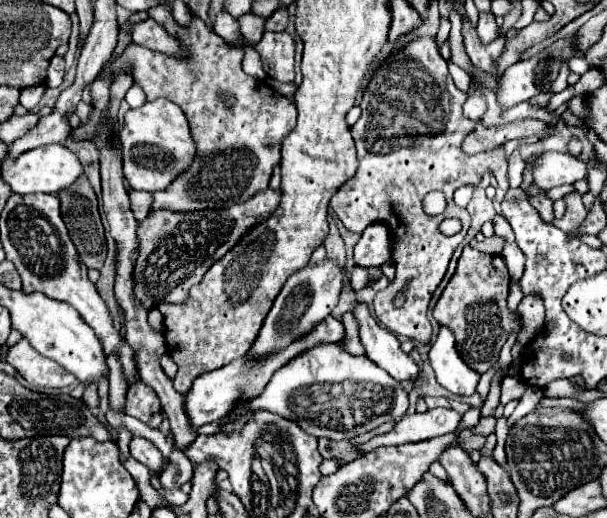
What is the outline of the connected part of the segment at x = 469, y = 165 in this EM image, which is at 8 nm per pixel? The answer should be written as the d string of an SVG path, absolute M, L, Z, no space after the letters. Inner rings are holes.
M419 37L391 53L365 87L359 103L361 117L351 127L359 159L357 175L331 199L331 207L343 225L349 229L357 227L357 233L371 223L395 225L398 229L391 251L397 277L387 289L375 295L373 307L377 319L387 330L409 339L431 339L431 323L427 319L429 301L471 225L467 209L459 209L453 203L455 189L461 185L479 185L481 177L489 171L493 171L501 189L507 189L507 161L503 147L475 157L467 157L461 151L463 137L471 133L475 123L461 115L467 95L455 85L451 105L451 85L447 61L441 57L435 39ZM429 191L445 193L445 213L431 217L423 211L421 201ZM447 217L457 217L463 223L463 229L453 237L445 237L439 231L439 223ZM401 291L405 291L405 303L397 307L395 297Z

